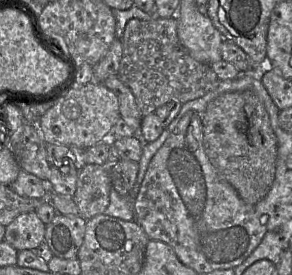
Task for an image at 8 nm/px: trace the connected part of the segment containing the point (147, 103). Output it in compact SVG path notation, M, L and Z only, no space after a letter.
M153 17L149 21L131 19L121 38L123 53L118 77L133 92L143 116L170 101L181 104L198 99L222 81L211 65L194 59L177 35L176 17Z

